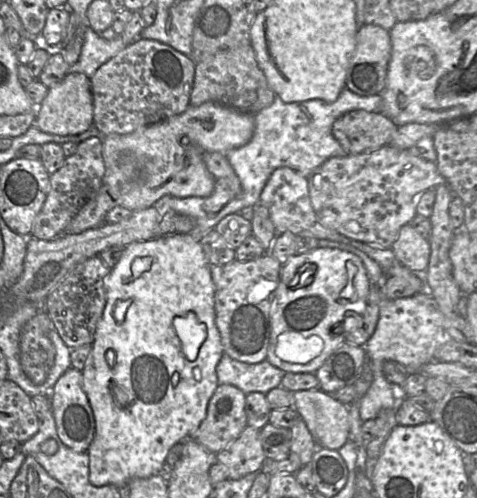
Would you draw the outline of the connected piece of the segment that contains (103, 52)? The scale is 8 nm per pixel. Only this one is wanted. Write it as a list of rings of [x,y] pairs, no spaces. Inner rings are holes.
[[[87,26],[79,59],[70,70],[81,72],[91,78],[100,66],[128,45],[120,35],[106,40]]]

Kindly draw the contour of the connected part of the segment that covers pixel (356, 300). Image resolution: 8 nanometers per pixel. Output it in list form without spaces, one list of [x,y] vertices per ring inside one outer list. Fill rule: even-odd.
[[[317,247],[307,253],[291,256],[280,271],[280,282],[271,310],[271,331],[266,360],[286,373],[316,373],[327,358],[345,342],[342,325],[346,312],[363,311],[370,287],[371,282],[361,259],[352,252],[339,248]],[[306,264],[314,265],[313,275],[312,269],[304,270],[304,276],[310,276],[311,282],[303,287],[296,287],[292,282],[300,268]]]

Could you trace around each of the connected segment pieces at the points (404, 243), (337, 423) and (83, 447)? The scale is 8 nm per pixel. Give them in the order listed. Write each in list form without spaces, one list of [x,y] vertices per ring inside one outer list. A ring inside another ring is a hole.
[[[408,223],[401,227],[391,246],[398,261],[416,274],[424,274],[430,258],[430,243]]]
[[[321,389],[293,392],[293,407],[318,446],[340,449],[350,435],[348,406]]]
[[[70,367],[56,381],[50,398],[50,407],[59,439],[75,452],[87,452],[95,433],[95,420],[87,395],[82,387],[81,371]]]

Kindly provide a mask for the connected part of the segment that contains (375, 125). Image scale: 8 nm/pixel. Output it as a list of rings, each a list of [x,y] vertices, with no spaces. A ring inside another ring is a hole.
[[[352,110],[334,122],[332,134],[347,154],[361,154],[390,144],[397,128],[381,112]]]

